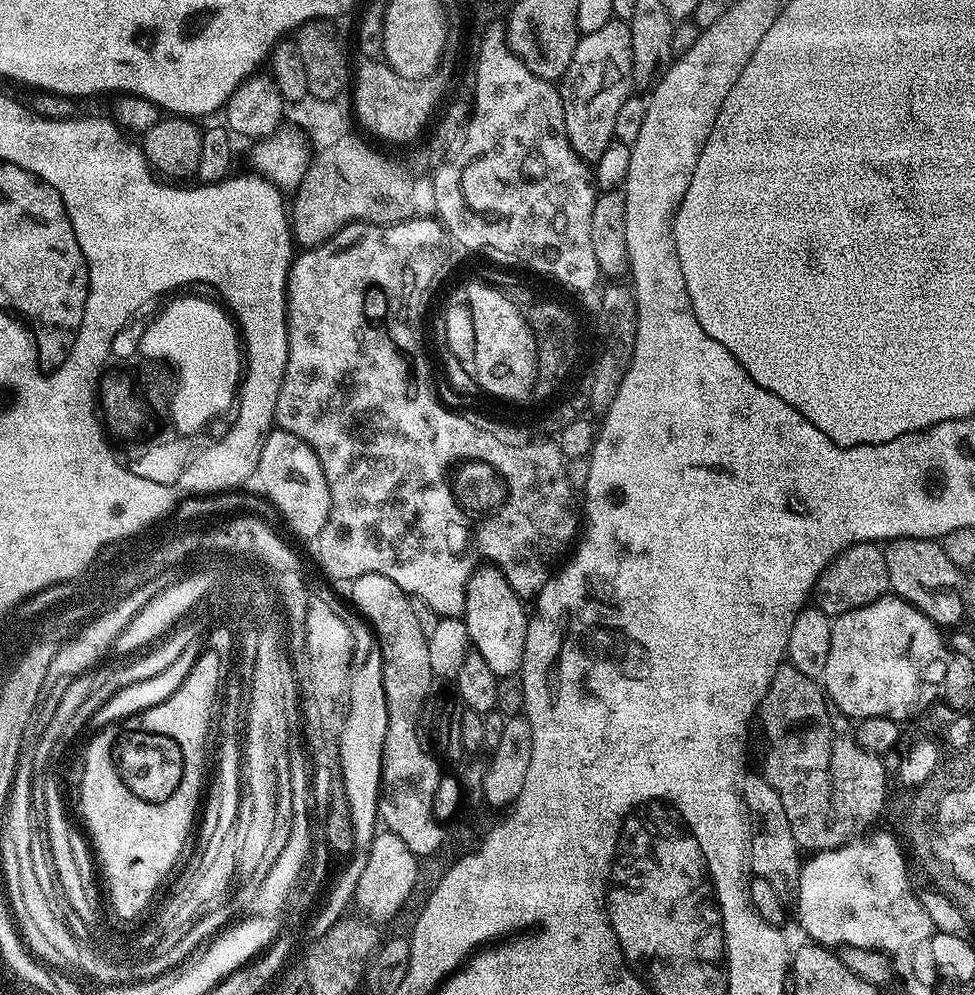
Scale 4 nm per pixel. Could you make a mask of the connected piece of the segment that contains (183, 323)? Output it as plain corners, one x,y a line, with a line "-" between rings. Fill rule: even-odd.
184,296
172,301
144,329
139,355
145,360
144,398
149,409
164,418
172,408
171,425
187,433
201,433
204,424
218,417
222,408
236,398
242,376
242,350
237,325
219,304
196,296

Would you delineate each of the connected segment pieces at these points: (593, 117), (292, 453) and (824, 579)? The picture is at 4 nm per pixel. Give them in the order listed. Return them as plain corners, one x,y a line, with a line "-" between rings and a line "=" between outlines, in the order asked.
612,19
589,36
581,35
574,58
559,85
566,134
574,150
586,162
602,158
602,150
614,142
614,122
622,102
633,95
632,30
625,21
=
276,428
264,439
254,480
260,483
262,496
273,505
279,519
288,523
289,530
308,542
315,541
330,514
330,490
318,454
302,438
294,438
294,434
=
873,541
851,544
820,572
812,588
812,602
829,618
835,618
841,616
842,613
876,601
889,591
888,584
889,571
886,569
883,549

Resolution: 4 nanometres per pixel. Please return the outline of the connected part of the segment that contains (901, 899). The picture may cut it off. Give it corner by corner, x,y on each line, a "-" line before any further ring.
873,835
872,840
867,838
856,838
851,842
842,845
840,848
830,849
828,851
817,851
811,858
805,859
800,869
800,883
796,885
794,901
796,900
796,916
800,919
800,924
804,927
804,932
809,941
822,944
825,946
847,946
850,948
871,948
877,952
896,952
896,956
904,956
916,940
924,940
928,936
928,921
933,919
931,911
916,908
917,898
912,900
913,896
908,896
908,884
904,884
904,868
900,868
900,856
896,851
895,844
892,840
883,836

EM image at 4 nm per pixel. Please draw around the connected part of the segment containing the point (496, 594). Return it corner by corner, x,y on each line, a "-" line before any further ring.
500,566
484,567
475,568
472,577
468,579
462,619
471,647
478,654
482,654
482,658
486,658
486,663
489,664
490,670
494,670
497,678
514,676
521,671
524,663
529,613
526,611
525,601
516,593
513,581
510,582
504,577

